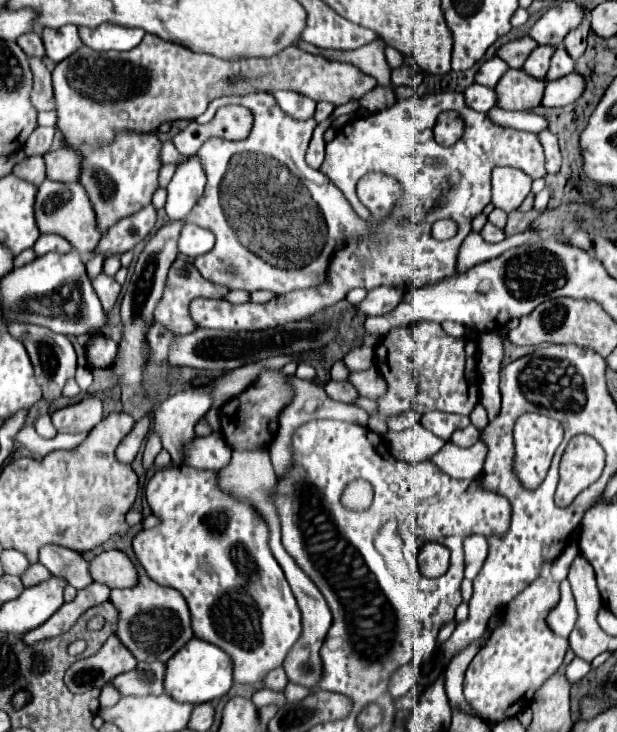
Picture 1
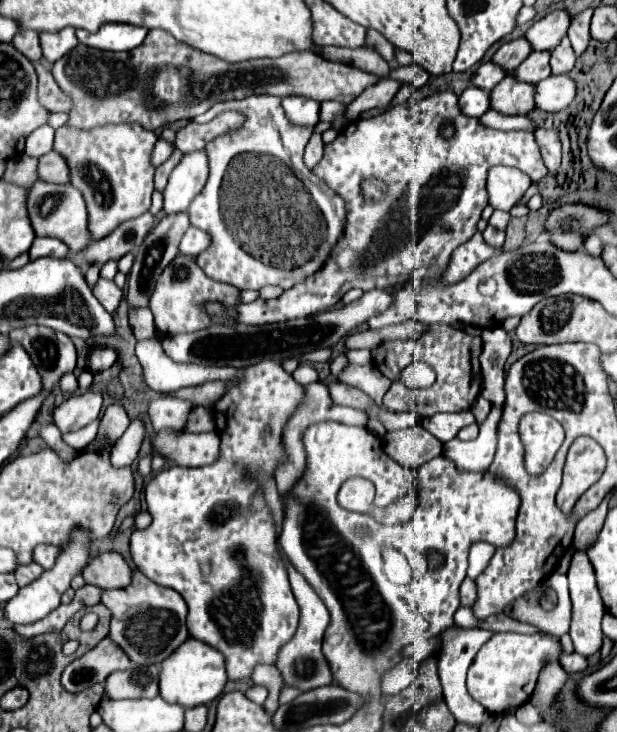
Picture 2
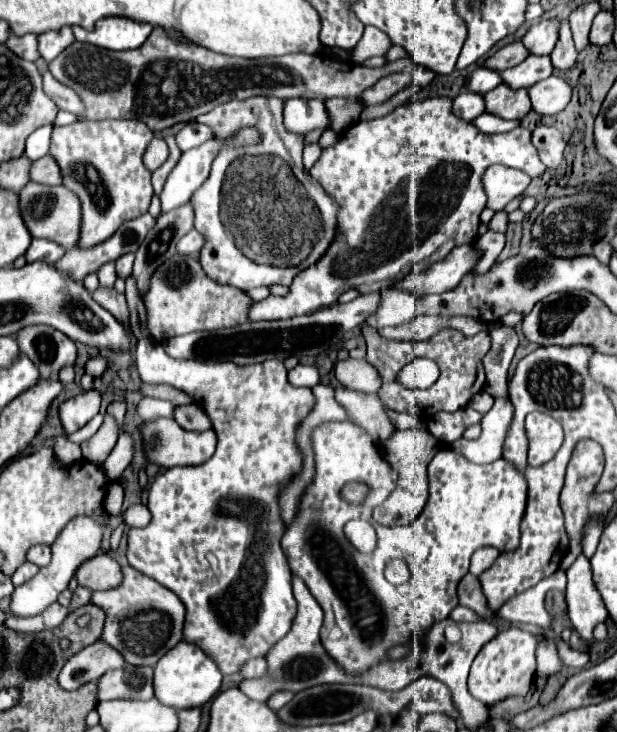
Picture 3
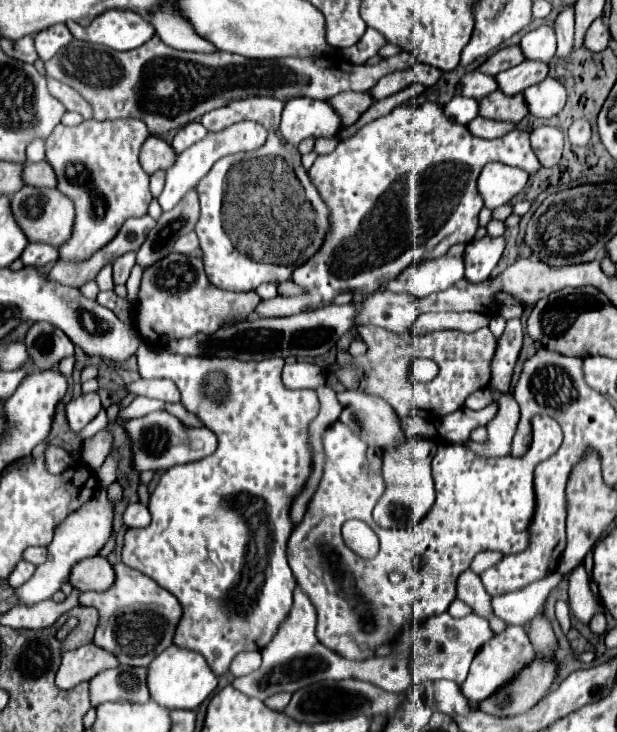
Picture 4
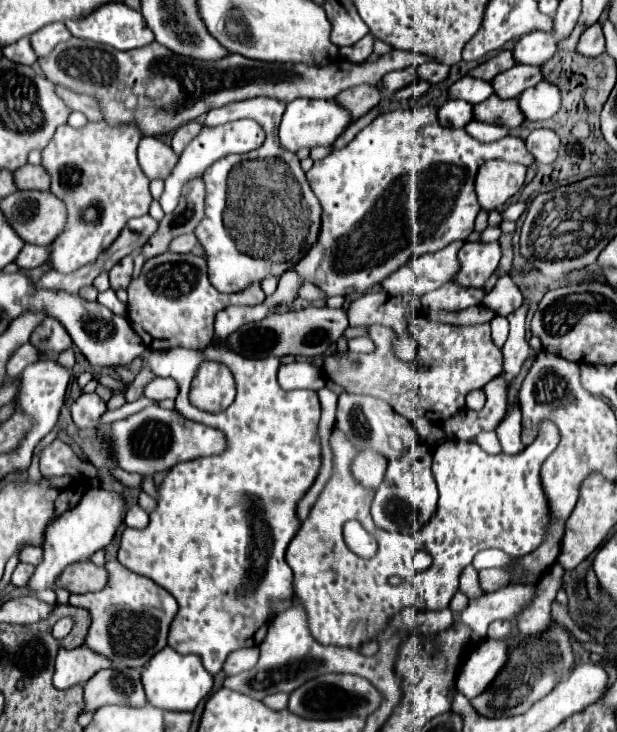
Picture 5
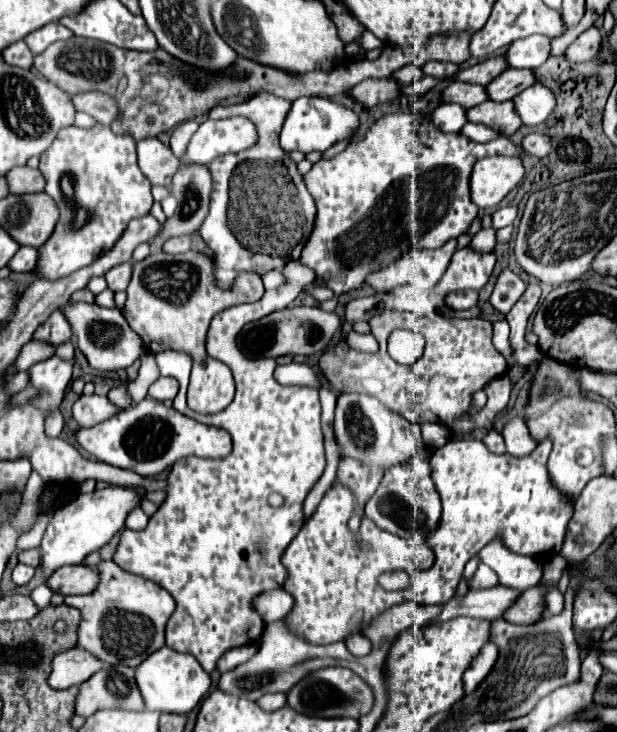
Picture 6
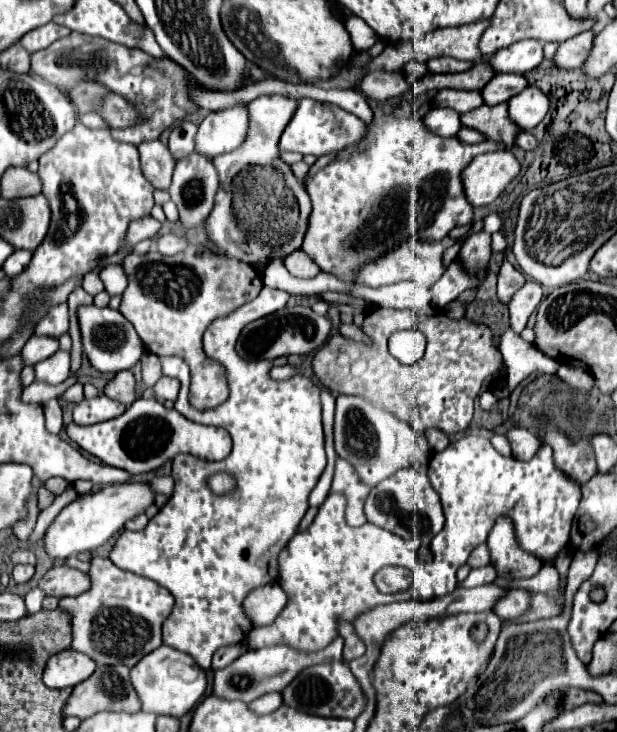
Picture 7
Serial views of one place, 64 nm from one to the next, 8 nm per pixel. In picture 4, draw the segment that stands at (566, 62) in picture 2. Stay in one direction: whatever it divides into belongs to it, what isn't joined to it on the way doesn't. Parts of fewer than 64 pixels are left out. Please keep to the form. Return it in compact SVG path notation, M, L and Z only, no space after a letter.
M574 4L566 6L554 20L554 30L558 36L558 52L556 56L566 58L572 52L572 40L574 40Z

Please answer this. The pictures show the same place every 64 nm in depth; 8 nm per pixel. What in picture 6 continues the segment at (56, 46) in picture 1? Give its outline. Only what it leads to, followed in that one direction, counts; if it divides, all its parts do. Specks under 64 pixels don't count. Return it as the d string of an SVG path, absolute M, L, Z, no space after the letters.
M52 22L52 24L48 24L48 26L44 26L44 28L36 30L36 32L30 32L30 34L24 38L24 42L26 42L28 48L32 50L32 54L40 54L40 52L44 52L50 44L54 44L54 42L58 42L58 40L66 40L66 38L70 38L70 36L72 36L72 32L70 32L66 26L62 26L60 22Z

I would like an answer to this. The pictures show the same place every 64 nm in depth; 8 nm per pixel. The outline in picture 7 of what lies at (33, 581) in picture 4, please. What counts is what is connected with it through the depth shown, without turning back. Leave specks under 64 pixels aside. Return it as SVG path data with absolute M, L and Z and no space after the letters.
M124 482L124 484L108 484L106 488L98 490L96 494L80 496L70 502L50 524L46 530L44 546L54 562L64 562L68 556L76 556L80 552L88 552L92 548L102 546L108 538L122 530L124 524L142 514L150 504L154 504L154 490L146 482Z

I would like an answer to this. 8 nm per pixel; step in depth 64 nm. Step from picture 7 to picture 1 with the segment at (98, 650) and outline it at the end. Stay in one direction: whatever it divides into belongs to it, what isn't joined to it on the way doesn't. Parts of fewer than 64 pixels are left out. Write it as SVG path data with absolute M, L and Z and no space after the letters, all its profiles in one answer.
M144 572L134 588L110 590L108 598L118 610L116 636L132 652L138 662L166 662L170 660L188 640L194 638L190 626L190 612L184 596L174 590L156 584Z

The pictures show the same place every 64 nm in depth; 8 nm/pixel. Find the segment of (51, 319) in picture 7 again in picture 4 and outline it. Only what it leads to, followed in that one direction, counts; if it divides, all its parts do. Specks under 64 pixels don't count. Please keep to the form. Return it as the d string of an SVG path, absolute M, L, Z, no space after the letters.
M36 322L28 330L24 344L28 346L30 360L40 370L54 368L54 366L58 366L58 362L62 358L74 354L72 340L60 328L48 324L48 322Z

